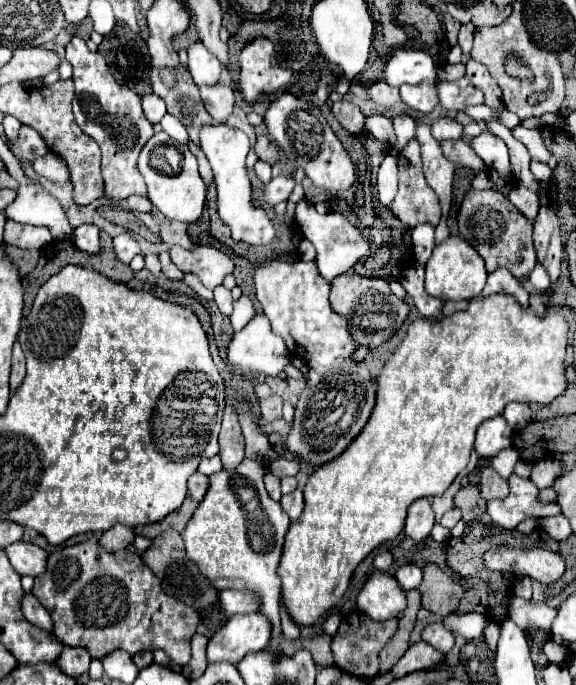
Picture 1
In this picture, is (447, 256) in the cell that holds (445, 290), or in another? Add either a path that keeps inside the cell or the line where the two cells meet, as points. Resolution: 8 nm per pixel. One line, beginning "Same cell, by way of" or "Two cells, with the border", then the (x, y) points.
Same cell, by way of (455, 273)

